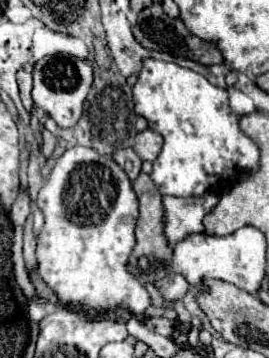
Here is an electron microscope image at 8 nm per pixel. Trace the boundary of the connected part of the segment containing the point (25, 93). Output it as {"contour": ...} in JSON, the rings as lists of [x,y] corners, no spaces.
{"contour":[[[22,67],[22,69],[18,69],[16,79],[18,79],[18,87],[20,87],[20,99],[22,99],[24,107],[26,107],[26,111],[30,111],[32,109],[32,97],[30,97],[30,91],[32,91],[32,73],[26,67]]]}

